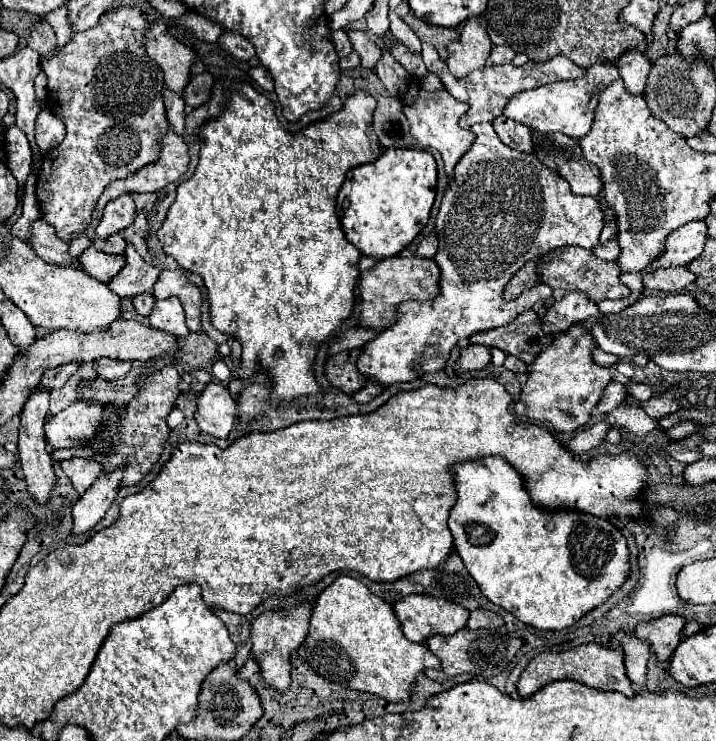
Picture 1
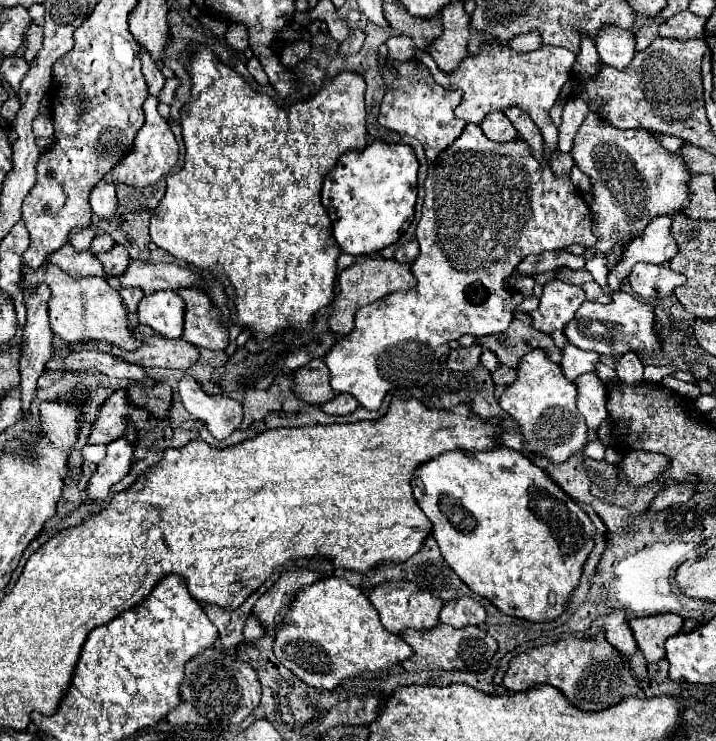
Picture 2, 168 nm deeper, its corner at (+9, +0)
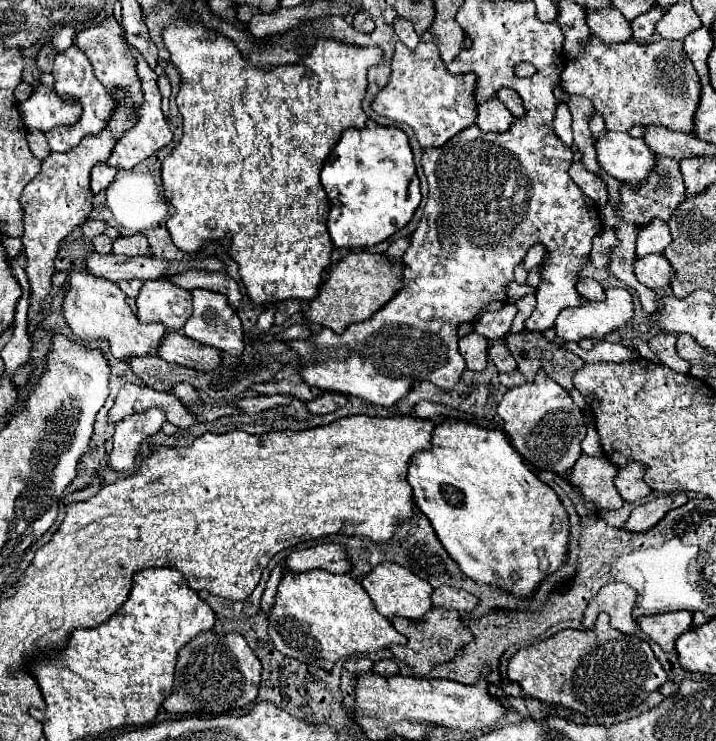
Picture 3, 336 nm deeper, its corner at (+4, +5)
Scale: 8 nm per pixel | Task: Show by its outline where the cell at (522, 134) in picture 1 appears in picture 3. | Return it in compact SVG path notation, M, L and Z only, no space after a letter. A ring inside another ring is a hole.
M491 97L477 105L475 125L481 131L503 133L509 129L511 123L513 123L513 115L509 113L509 109L505 109L505 105L501 105L501 101L497 101L497 97Z

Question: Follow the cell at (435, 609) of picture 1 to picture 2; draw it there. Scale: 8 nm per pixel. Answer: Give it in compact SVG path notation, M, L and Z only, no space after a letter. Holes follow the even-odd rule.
M390 582L386 586L378 586L370 594L370 602L378 610L384 628L392 634L402 634L406 628L430 630L440 624L440 610L444 608L444 602L440 598L432 596L426 590L420 590L412 582Z

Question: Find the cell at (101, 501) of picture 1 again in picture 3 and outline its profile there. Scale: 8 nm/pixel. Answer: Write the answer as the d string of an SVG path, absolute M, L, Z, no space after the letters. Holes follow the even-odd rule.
M147 409L141 413L133 413L115 425L113 435L113 451L111 451L111 467L113 469L131 469L139 451L139 445L145 437L154 435L167 421L163 409Z

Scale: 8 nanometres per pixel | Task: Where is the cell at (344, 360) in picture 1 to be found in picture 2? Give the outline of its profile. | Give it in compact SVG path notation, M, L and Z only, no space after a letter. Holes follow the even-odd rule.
M322 358L298 368L294 372L294 384L298 396L310 404L324 404L336 396L330 386L330 370Z

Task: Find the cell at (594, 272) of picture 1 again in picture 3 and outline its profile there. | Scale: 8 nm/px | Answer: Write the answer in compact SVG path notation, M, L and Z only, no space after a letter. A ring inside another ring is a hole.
M579 279L577 283L577 293L587 299L587 301L603 301L605 299L605 291L603 287L593 281L593 279Z

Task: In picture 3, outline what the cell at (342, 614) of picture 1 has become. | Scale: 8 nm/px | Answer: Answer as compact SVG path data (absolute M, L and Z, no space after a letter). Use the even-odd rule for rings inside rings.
M323 569L305 571L301 575L293 571L283 573L269 613L269 637L283 655L313 663L325 671L331 671L337 661L345 661L351 655L367 655L385 649L391 643L407 643L407 639L395 631L391 621L377 613L359 581Z

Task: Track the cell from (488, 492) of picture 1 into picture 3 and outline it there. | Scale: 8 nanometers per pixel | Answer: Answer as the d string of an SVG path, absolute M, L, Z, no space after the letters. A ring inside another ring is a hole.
M443 419L441 423L435 425L435 431L431 435L431 447L425 451L419 451L411 457L409 461L409 469L407 469L407 483L413 489L413 499L417 503L417 507L423 511L423 515L431 521L431 527L435 529L441 545L447 549L447 553L451 555L453 561L459 563L459 569L471 577L477 583L487 583L487 585L497 585L503 587L507 591L511 591L517 597L529 597L537 585L549 575L555 573L567 559L567 513L563 509L563 505L559 503L559 497L555 495L555 491L551 487L547 487L543 481L537 479L537 475L533 471L529 471L529 467L523 463L521 455L513 449L513 445L509 443L507 435L501 429L487 429L481 427L473 421L463 421L463 419Z

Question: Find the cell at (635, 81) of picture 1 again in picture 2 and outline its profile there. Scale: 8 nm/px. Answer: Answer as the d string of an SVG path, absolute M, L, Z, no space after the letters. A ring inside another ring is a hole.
M604 26L600 30L598 42L596 42L600 60L606 66L612 66L616 70L624 70L630 66L634 52L636 52L634 46L636 46L636 42L634 42L632 32L616 28L616 26Z

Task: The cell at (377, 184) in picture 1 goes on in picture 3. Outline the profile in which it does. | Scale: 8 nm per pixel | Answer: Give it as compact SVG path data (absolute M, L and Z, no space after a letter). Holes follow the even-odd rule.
M367 125L363 129L347 129L333 147L333 151L329 153L329 157L325 159L321 171L321 183L331 201L327 227L335 247L355 249L355 247L371 247L385 241L387 237L391 237L395 231L403 229L409 223L421 201L413 153L407 135L397 127Z

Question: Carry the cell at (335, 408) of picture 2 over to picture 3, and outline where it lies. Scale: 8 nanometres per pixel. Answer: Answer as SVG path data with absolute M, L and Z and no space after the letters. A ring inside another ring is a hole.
M323 393L321 397L305 403L305 407L313 415L325 415L325 413L333 413L335 409L343 407L345 403L347 403L347 397L345 395L339 395L339 393Z

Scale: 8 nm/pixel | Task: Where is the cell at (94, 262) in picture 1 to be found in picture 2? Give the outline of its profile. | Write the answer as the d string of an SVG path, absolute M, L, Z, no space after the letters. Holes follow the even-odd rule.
M114 246L110 252L96 254L96 258L102 262L106 276L120 276L130 262L130 256L124 246Z

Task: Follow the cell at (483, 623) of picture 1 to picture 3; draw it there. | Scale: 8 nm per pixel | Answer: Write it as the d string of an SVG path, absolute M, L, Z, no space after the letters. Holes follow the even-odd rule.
M455 587L433 589L431 601L435 607L465 611L465 613L471 613L477 607L477 597L473 597L471 593L467 593L463 589L455 589Z

